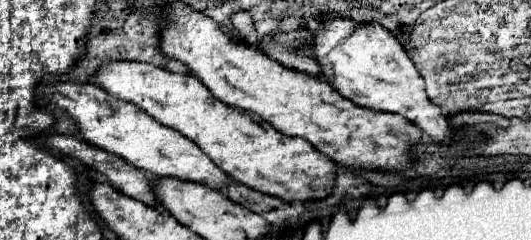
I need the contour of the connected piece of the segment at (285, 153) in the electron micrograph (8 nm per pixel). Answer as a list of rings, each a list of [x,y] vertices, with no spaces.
[[[106,61],[94,79],[110,95],[132,101],[162,125],[180,131],[234,181],[254,191],[278,197],[288,203],[316,201],[332,193],[336,165],[312,143],[298,137],[286,137],[272,127],[264,129],[250,113],[218,101],[194,75],[172,73],[150,63]]]

